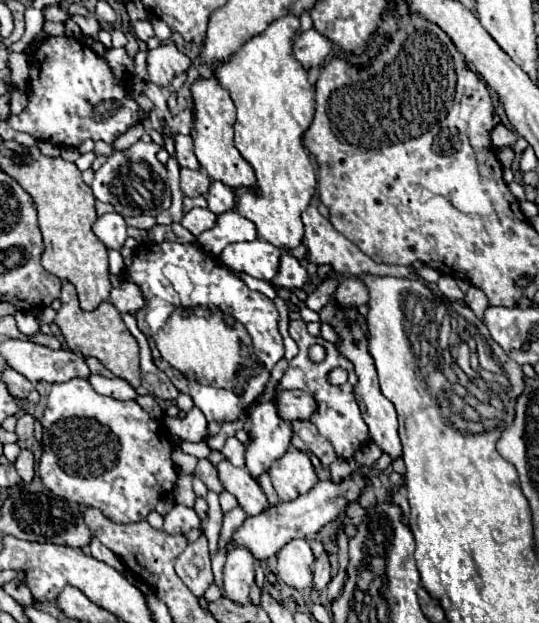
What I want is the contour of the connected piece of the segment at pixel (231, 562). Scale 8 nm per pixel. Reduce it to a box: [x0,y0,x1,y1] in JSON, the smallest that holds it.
[224,546,254,604]

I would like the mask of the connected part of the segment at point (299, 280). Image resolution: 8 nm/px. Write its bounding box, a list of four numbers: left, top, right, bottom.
[272,252,308,290]

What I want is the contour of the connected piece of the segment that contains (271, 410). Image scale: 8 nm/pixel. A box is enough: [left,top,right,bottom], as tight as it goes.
[246,396,292,478]

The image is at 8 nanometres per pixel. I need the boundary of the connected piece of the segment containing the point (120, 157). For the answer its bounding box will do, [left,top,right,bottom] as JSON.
[92,140,170,216]

